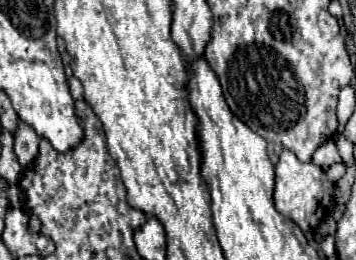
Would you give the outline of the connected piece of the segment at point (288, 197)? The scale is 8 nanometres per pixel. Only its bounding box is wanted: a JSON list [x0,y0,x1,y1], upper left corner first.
[273,150,335,234]

